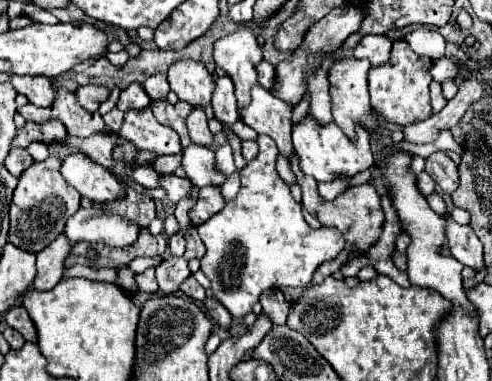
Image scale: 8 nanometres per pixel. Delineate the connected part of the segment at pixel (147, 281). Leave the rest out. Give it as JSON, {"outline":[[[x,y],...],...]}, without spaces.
{"outline":[[[147,269],[145,273],[141,273],[137,277],[137,285],[141,287],[143,293],[149,293],[149,295],[157,293],[159,287],[157,287],[157,281],[155,281],[155,269]]]}

